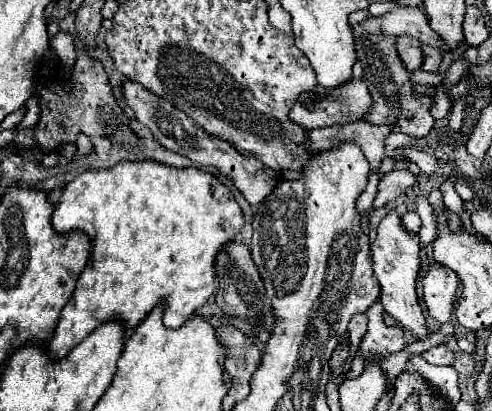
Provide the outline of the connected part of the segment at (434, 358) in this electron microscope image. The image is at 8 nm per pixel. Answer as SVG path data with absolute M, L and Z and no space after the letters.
M445 344L433 346L431 350L421 352L421 356L423 356L429 364L435 364L435 366L451 366L451 364L455 362L455 352L449 350Z

